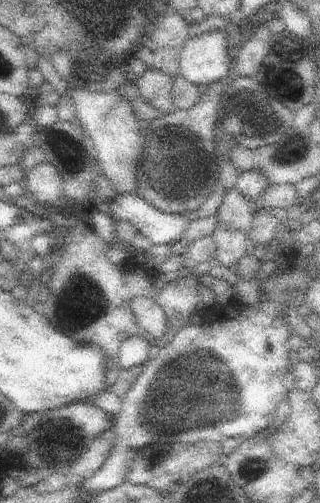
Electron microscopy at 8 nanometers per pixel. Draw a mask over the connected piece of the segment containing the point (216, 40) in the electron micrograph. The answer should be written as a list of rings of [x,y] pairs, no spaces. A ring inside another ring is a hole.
[[[225,30],[189,36],[179,56],[179,76],[197,84],[201,90],[209,84],[223,82],[233,74],[233,62],[227,54],[227,44],[233,38]]]

